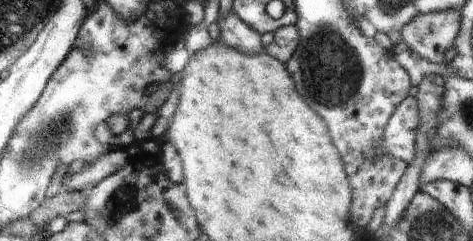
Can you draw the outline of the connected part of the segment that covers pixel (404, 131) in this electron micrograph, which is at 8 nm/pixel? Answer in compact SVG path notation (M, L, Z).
M415 96L399 103L384 128L379 152L397 157L407 164L416 157L416 138L419 124L419 105Z

